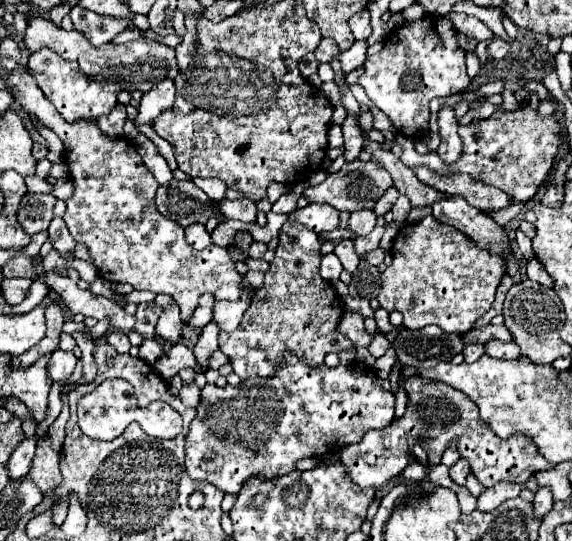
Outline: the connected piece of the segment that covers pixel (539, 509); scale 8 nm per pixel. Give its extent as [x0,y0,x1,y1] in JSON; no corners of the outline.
[533,487,553,519]

